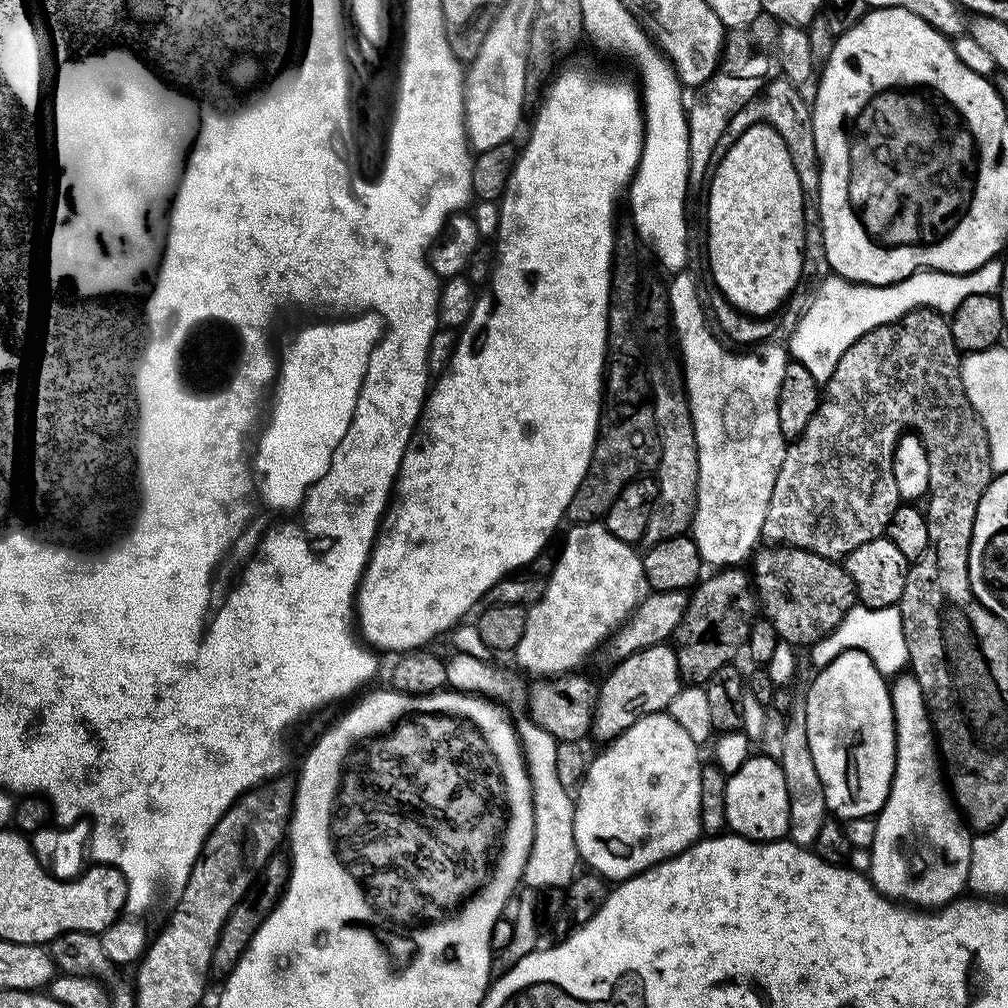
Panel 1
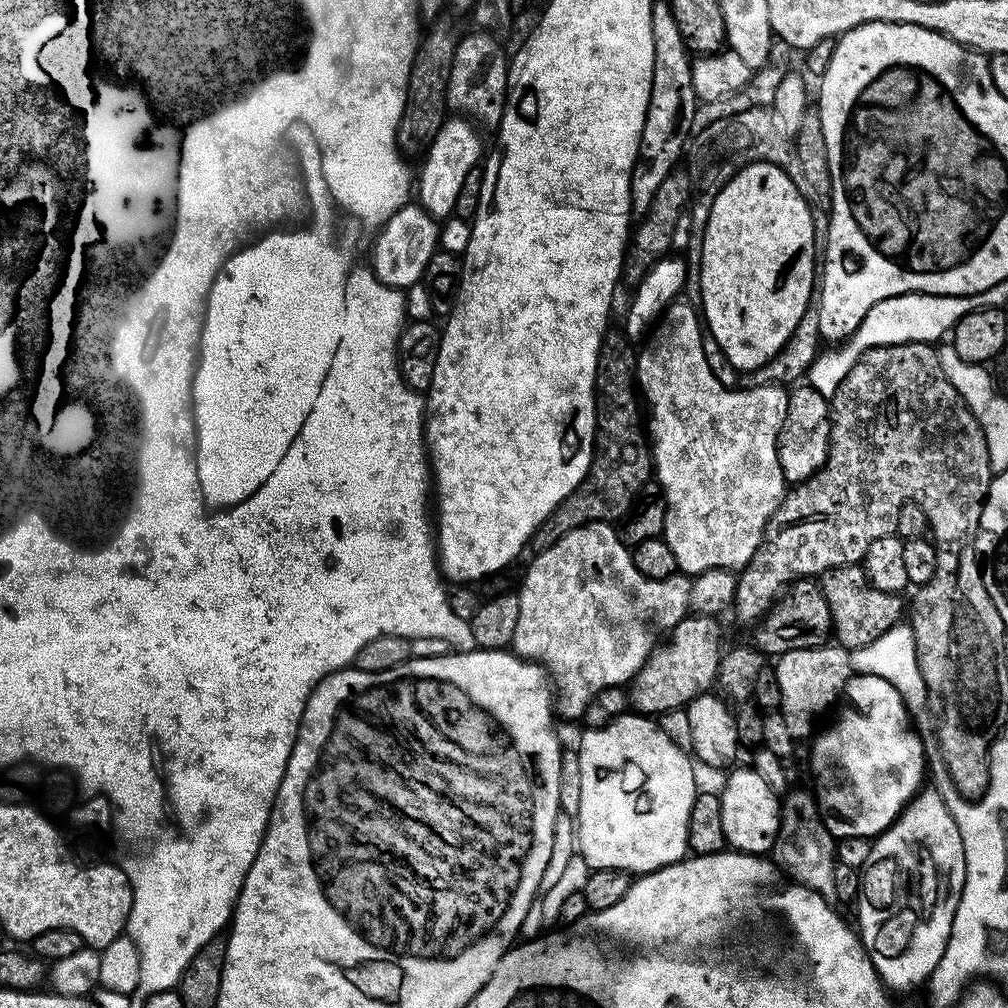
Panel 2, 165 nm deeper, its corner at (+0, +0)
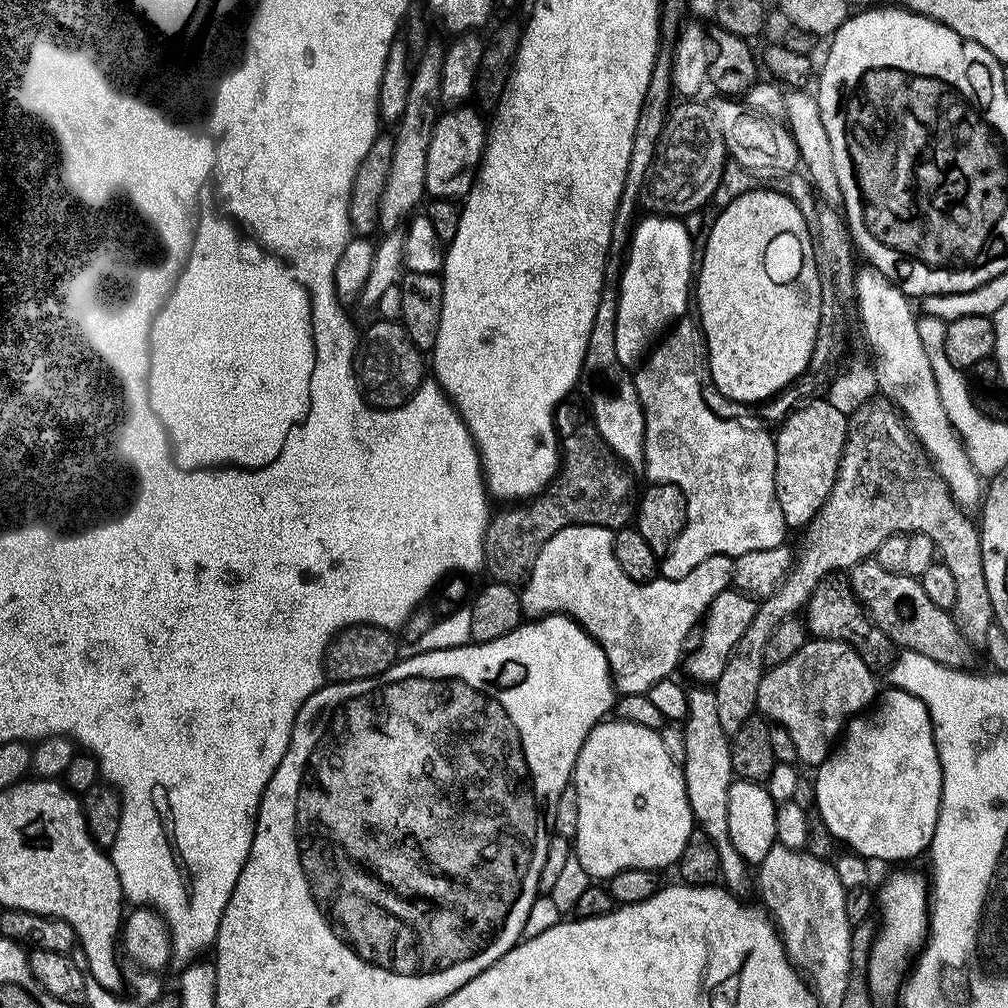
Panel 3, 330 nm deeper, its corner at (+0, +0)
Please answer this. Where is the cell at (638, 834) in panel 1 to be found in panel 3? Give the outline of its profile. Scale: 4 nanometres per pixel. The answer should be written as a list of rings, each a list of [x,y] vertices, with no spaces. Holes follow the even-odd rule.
[[[608,718],[595,724],[576,759],[574,785],[578,794],[578,830],[574,853],[586,874],[600,882],[631,868],[665,870],[671,864],[673,867],[694,831],[690,802],[686,798],[684,769],[670,758],[666,746],[662,746],[659,731],[640,723]]]

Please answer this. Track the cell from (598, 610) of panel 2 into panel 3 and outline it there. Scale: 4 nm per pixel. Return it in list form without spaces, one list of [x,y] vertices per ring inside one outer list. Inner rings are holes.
[[[571,524],[558,530],[558,534],[554,534],[546,546],[542,546],[528,579],[519,589],[520,605],[528,618],[559,614],[577,620],[606,654],[617,693],[639,697],[660,680],[669,679],[673,675],[672,671],[678,668],[685,655],[684,643],[692,627],[701,623],[710,602],[714,602],[714,598],[718,598],[718,594],[722,594],[733,583],[734,560],[731,556],[711,556],[706,558],[706,562],[694,566],[686,578],[657,578],[639,584],[622,574],[622,566],[618,566],[618,558],[614,558],[613,535],[613,529],[593,524]]]

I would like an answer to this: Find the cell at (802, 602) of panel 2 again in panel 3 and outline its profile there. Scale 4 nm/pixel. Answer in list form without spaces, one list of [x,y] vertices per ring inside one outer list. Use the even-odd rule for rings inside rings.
[[[843,575],[825,576],[820,585],[812,591],[812,597],[806,605],[806,623],[809,637],[817,640],[833,640],[848,644],[866,662],[874,674],[891,669],[892,661],[898,655],[898,649],[888,635],[872,620],[859,598],[854,594],[851,583]]]

